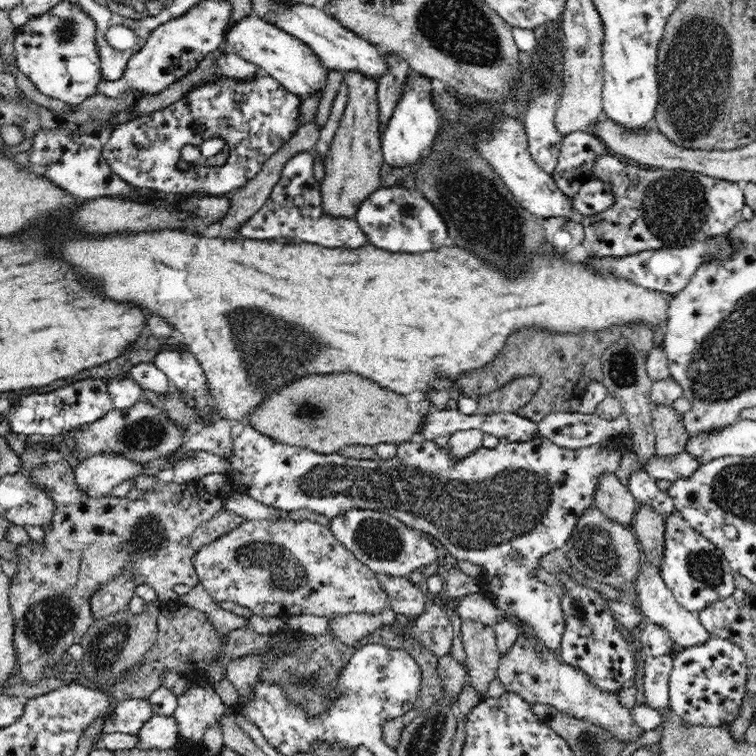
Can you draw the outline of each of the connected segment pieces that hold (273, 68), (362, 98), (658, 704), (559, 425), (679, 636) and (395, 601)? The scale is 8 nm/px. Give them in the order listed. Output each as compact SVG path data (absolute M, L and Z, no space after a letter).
M252 14L234 22L225 31L224 38L231 52L256 65L260 71L275 78L288 92L296 96L307 97L326 88L329 69L314 55L310 47L260 16Z
M350 70L344 73L343 82L348 85L348 102L324 159L325 176L321 182L321 203L324 213L334 218L353 219L360 204L381 187L382 132L379 131L377 81L357 70Z
M671 654L648 656L644 659L644 696L646 705L658 710L669 705L669 676L673 667Z
M559 410L547 414L537 425L538 434L549 438L556 446L570 450L588 448L629 432L629 420L623 414L609 421L596 414Z
M645 558L642 560L641 569L633 580L631 588L633 588L633 594L637 600L637 608L646 616L648 622L663 626L670 633L671 639L684 649L704 644L711 637L708 630L702 626L699 613L690 612L678 603L662 578L661 569L652 565Z
M378 575L382 589L388 595L388 601L395 613L404 616L419 617L431 604L424 588L418 588L408 581L408 576Z

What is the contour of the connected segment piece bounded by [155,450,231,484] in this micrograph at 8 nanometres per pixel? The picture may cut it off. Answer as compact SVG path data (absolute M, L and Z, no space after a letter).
M196 450L194 457L184 458L172 468L164 468L155 476L164 483L182 484L187 481L199 482L203 476L210 473L225 473L231 469L228 459L219 457L204 450Z

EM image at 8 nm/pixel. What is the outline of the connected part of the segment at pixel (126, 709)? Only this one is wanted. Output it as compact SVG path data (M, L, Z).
M128 699L115 704L113 711L103 720L104 733L138 734L139 728L154 715L150 703L144 699Z

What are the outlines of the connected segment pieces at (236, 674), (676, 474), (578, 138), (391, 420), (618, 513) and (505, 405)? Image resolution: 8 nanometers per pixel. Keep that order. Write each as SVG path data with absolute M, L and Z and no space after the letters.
M256 653L229 660L226 666L226 675L236 687L239 697L249 699L253 695L253 686L259 679L258 676L260 676L262 668L264 668L264 661Z
M688 451L671 457L652 456L645 464L645 471L655 480L675 480L688 478L701 464Z
M576 131L564 135L562 144L559 150L559 157L552 178L555 180L557 187L568 197L573 197L578 194L580 187L592 180L592 167L595 160L604 153L608 153L609 149L605 144L595 135L590 135L584 131Z
M314 374L296 380L294 384L288 384L278 392L272 392L249 414L247 422L258 432L282 444L308 448L317 453L337 453L348 445L376 446L380 443L399 445L410 441L422 426L422 415L428 416L430 410L432 409L428 400L418 404L409 402L405 395L380 388L378 384L360 378L356 374L326 374L326 376Z
M607 472L598 477L593 504L608 518L630 527L638 509L636 497L615 472Z
M526 375L512 379L500 390L490 392L477 399L480 415L490 413L514 413L519 408L528 407L535 401L541 386L538 375Z

